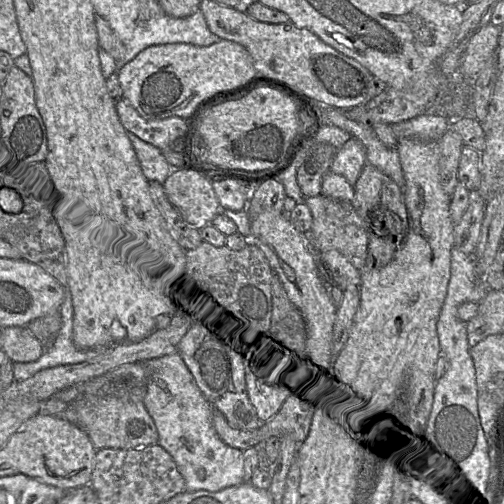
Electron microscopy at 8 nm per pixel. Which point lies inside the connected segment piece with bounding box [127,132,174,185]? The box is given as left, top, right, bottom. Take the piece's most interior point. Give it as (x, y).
(153, 164)

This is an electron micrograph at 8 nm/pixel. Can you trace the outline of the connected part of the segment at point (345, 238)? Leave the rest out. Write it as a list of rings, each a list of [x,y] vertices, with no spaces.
[[[318,195],[306,199],[306,205],[313,216],[312,232],[317,239],[317,249],[321,252],[338,250],[359,271],[366,264],[368,252],[368,236],[365,223],[360,218],[352,203]]]

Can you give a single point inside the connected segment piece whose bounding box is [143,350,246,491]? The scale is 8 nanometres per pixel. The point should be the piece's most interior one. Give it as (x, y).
(183, 417)

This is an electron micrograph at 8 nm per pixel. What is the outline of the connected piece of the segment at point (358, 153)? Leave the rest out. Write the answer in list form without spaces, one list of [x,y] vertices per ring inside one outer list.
[[[350,138],[336,153],[330,171],[343,176],[353,187],[367,159],[365,148],[356,138]]]

